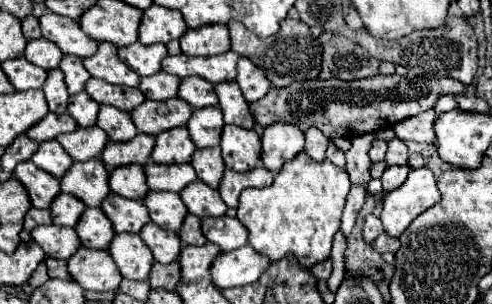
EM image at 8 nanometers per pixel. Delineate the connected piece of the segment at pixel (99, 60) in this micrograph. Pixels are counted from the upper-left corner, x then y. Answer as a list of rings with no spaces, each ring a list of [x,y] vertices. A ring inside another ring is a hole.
[[[100,43],[98,51],[84,59],[84,67],[88,69],[88,73],[96,79],[104,79],[112,85],[124,85],[124,87],[138,87],[140,79],[138,75],[126,67],[116,53],[116,47],[110,43]]]

